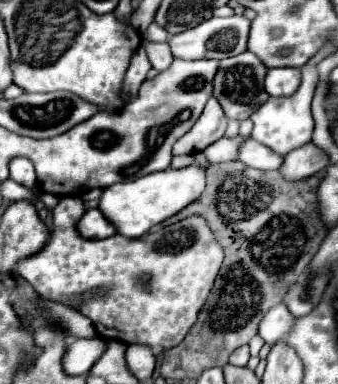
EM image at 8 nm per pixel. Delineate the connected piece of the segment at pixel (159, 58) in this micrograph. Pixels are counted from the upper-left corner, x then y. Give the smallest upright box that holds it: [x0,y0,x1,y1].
[143,43,173,71]

